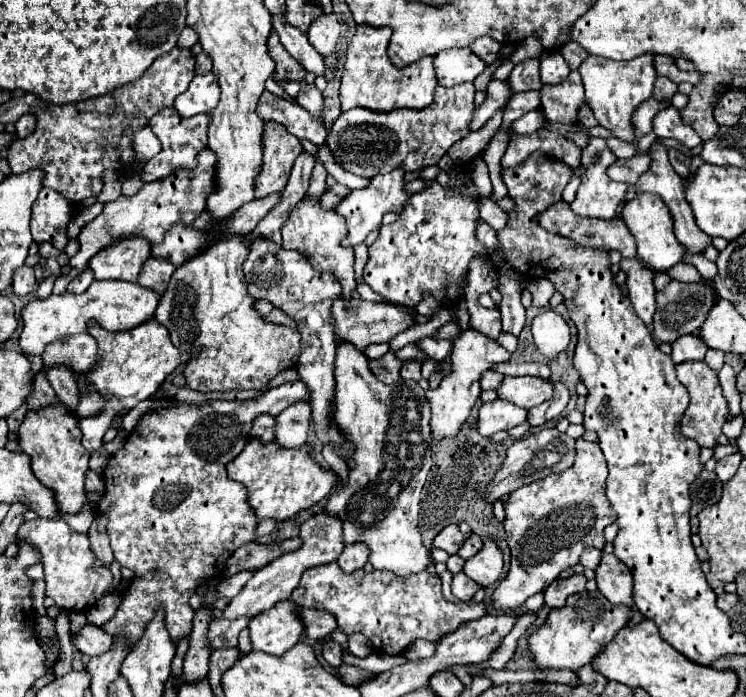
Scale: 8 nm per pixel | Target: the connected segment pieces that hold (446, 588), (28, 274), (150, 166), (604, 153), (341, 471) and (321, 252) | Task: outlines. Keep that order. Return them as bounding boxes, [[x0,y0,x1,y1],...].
[[440,570,461,603],[13,267,37,295],[141,107,209,181],[571,137,629,219],[322,445,348,484],[283,201,357,299]]

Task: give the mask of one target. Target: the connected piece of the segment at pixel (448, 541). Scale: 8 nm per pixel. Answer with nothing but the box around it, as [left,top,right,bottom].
[433,525,465,555]

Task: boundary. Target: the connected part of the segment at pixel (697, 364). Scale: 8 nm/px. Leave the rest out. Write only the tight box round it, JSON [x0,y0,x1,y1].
[677,361,729,447]

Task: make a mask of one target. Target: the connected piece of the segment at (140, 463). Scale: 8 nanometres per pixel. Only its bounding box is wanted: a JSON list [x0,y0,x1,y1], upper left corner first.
[95,379,309,653]

